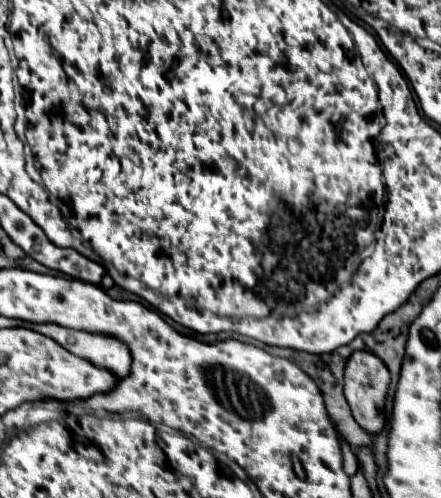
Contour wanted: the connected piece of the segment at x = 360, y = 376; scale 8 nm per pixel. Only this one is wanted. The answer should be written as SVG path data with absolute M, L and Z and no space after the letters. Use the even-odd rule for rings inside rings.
M353 352L345 366L345 398L353 418L369 434L379 434L385 426L385 398L389 390L389 370L373 352Z

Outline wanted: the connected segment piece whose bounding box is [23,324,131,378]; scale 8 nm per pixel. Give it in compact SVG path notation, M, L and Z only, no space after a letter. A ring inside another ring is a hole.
M23 324L39 334L45 334L65 346L71 354L113 372L117 378L125 378L129 374L129 350L121 346L115 338L103 338L101 334L85 334L81 330L69 330L59 324Z

